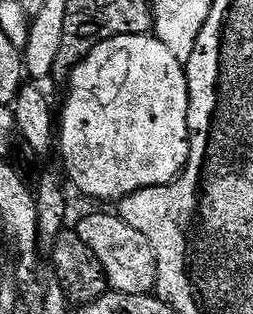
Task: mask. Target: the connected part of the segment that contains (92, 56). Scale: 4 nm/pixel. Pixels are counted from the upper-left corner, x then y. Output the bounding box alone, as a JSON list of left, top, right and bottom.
[56,33,190,203]

